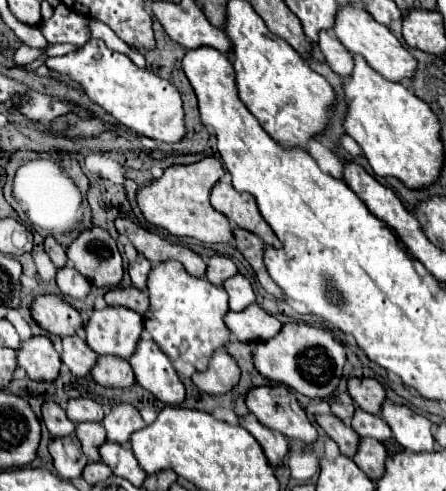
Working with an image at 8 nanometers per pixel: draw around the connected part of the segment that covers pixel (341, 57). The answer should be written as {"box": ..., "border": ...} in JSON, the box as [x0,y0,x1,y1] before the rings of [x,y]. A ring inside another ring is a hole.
{"box":[317,30,353,78],"border":[[[321,30],[319,32],[319,42],[317,46],[321,48],[327,64],[331,66],[331,70],[335,74],[339,74],[341,78],[343,76],[349,76],[351,70],[353,70],[353,60],[351,60],[351,54],[345,50],[345,46],[327,30]]]}

